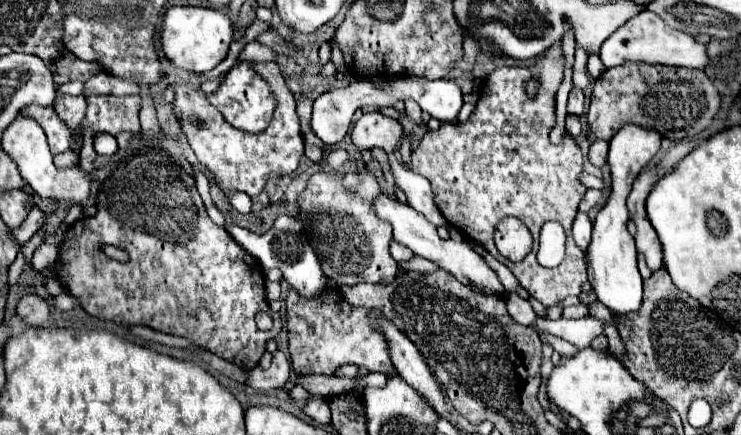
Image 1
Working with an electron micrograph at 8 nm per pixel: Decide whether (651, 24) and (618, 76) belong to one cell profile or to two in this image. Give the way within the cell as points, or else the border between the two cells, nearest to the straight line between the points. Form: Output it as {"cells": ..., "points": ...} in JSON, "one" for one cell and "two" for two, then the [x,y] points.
{"cells":"two","points":[[607,69],[614,66],[622,65],[624,62],[627,61],[632,61],[677,67],[681,66],[686,68],[695,68],[704,71]]}

